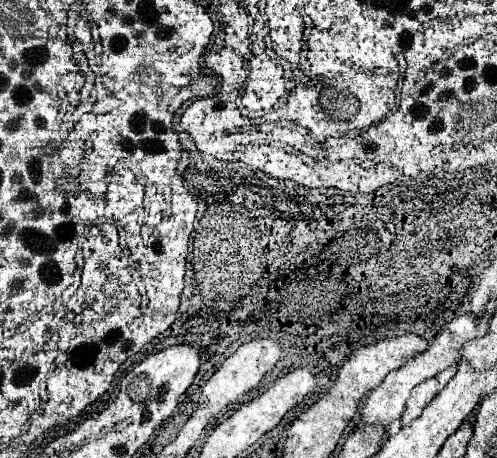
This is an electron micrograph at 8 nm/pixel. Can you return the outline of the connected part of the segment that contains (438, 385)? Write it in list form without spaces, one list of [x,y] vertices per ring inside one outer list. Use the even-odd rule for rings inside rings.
[[[457,364],[449,366],[447,370],[439,372],[437,376],[425,380],[425,382],[419,384],[417,388],[413,388],[413,392],[411,392],[409,400],[407,400],[407,408],[405,408],[403,416],[401,416],[401,426],[403,426],[403,428],[409,426],[415,418],[421,416],[423,408],[447,386],[447,382],[455,376],[455,372],[457,372]]]

